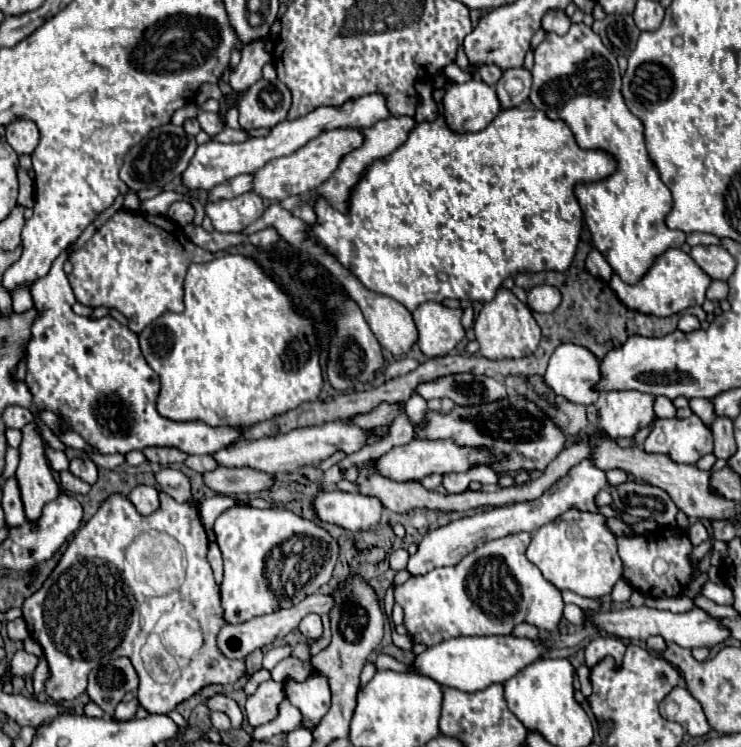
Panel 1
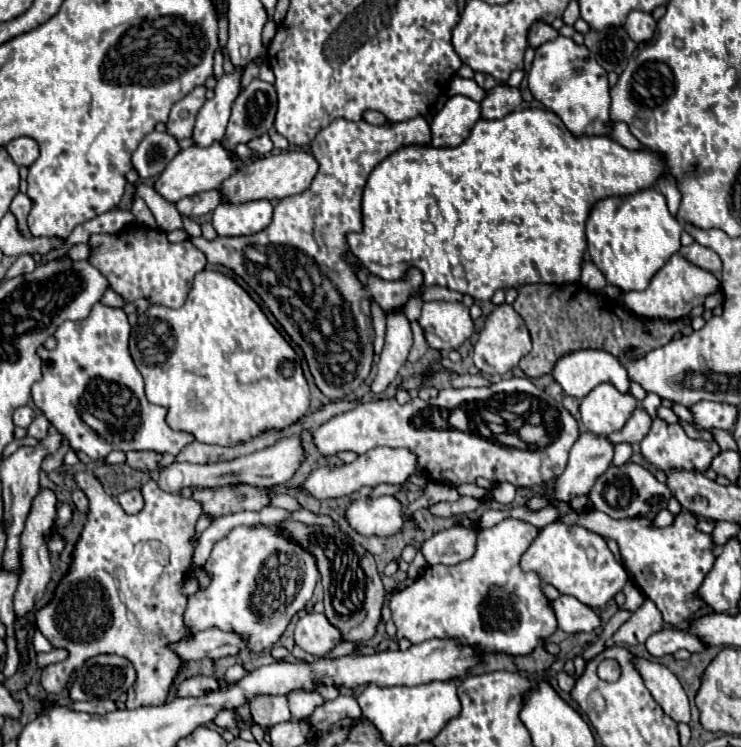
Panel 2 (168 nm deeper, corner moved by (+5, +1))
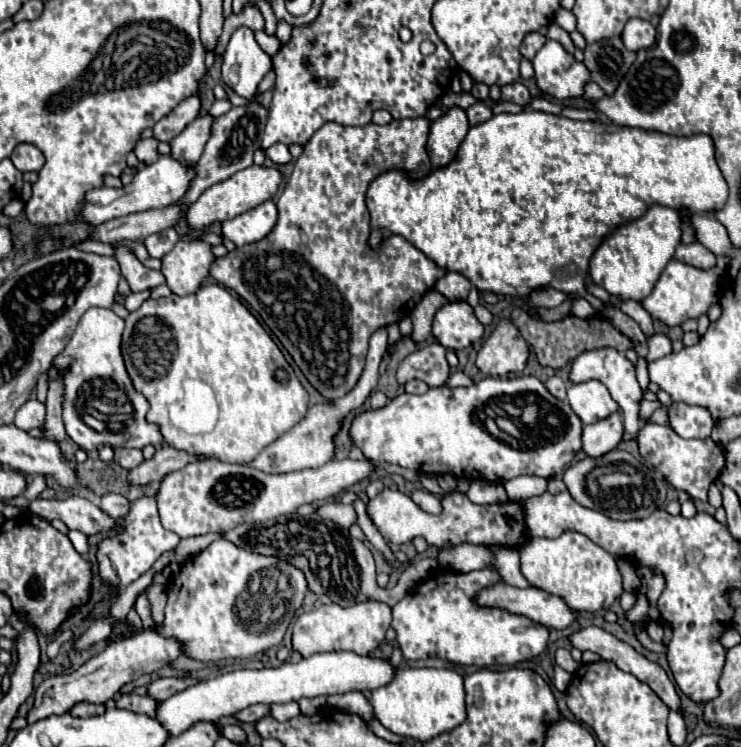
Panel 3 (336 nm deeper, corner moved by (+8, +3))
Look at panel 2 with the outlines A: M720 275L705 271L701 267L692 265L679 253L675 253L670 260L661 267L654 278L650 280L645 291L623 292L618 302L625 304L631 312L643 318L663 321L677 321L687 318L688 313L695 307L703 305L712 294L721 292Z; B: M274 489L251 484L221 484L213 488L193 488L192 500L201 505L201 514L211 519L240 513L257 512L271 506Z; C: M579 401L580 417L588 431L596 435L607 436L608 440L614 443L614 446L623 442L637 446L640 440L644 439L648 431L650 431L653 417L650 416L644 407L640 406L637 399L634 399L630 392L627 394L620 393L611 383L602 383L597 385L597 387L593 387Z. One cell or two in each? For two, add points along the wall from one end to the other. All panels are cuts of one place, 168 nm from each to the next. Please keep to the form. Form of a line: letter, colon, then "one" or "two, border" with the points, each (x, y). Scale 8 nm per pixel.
A: one
B: one
C: two, border (639, 404), (631, 412), (624, 424), (607, 436)

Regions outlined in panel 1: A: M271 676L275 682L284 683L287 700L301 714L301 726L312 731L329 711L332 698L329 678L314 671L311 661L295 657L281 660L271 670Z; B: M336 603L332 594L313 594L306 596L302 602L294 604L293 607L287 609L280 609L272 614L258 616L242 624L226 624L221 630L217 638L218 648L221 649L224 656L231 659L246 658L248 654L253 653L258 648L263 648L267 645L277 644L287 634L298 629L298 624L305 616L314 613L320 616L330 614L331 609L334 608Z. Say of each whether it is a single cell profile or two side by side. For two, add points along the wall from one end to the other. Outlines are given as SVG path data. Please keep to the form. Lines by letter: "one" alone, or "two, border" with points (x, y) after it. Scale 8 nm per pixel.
A: two, border (313, 671), (304, 679), (296, 680), (290, 677), (284, 683)
B: one

